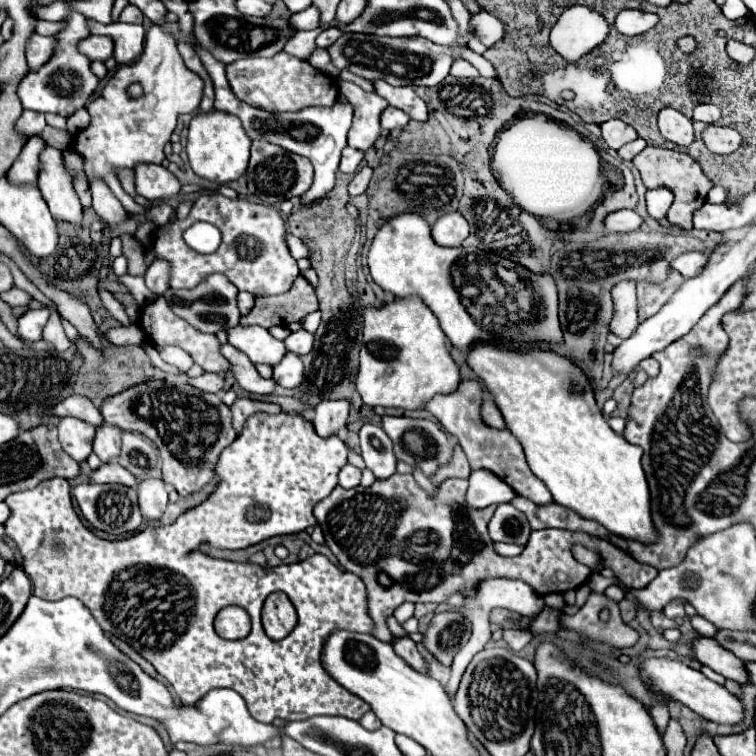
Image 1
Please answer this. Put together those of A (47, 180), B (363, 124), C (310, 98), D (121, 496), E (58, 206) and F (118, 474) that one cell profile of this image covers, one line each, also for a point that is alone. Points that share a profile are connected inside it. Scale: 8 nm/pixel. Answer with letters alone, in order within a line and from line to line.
A E
B
C
D
F

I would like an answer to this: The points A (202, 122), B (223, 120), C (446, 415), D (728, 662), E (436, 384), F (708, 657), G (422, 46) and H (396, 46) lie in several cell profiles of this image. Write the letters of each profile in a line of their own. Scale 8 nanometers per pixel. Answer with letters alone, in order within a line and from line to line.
A B
C
D F
E
G H

